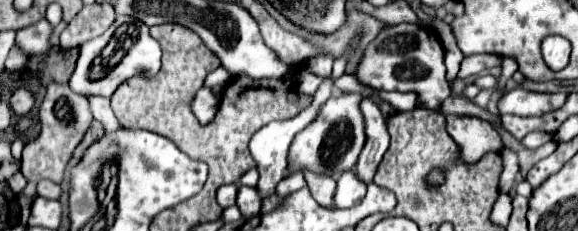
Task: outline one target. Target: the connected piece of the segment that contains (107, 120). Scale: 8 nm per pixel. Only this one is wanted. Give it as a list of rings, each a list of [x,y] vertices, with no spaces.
[[[88,97],[88,101],[90,101],[90,111],[92,111],[94,119],[98,119],[104,125],[106,133],[110,133],[114,129],[120,129],[118,119],[114,117],[114,113],[110,109],[110,99],[104,99],[104,97]]]

